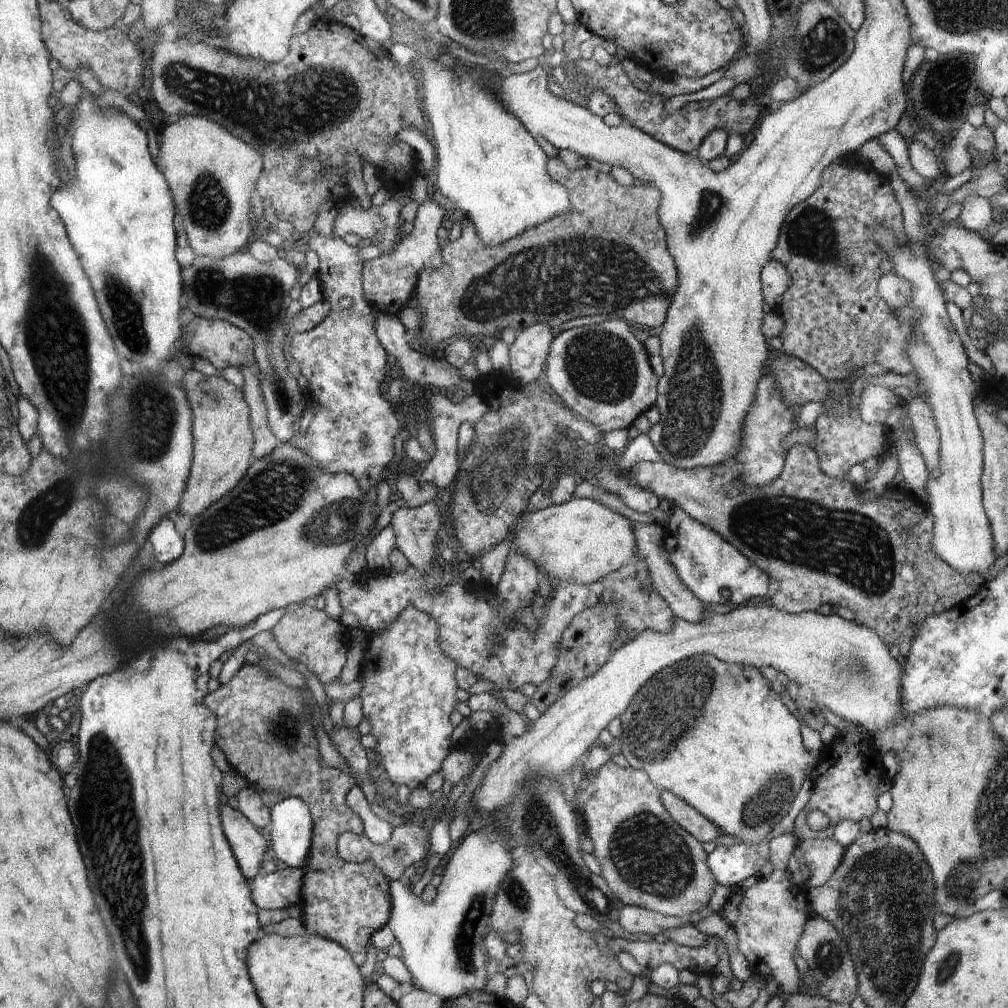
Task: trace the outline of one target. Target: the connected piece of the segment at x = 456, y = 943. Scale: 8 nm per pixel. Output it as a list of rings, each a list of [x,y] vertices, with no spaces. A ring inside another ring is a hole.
[[[490,823],[487,827],[488,829],[481,828],[478,832],[472,832],[458,845],[447,863],[442,882],[437,887],[436,898],[430,904],[424,902],[422,897],[413,894],[406,886],[403,886],[402,882],[389,882],[392,906],[387,926],[396,936],[396,940],[402,948],[404,964],[410,970],[412,982],[414,982],[411,988],[420,988],[428,994],[434,994],[442,1002],[454,1000],[454,998],[470,994],[470,992],[485,990],[488,982],[488,974],[484,968],[488,956],[483,946],[483,940],[489,930],[490,914],[492,914],[492,904],[494,904],[496,892],[498,892],[502,880],[506,878],[506,874],[512,872],[514,860],[510,854],[512,848],[507,848],[506,834],[502,830],[498,832],[496,830],[498,826],[494,823]]]

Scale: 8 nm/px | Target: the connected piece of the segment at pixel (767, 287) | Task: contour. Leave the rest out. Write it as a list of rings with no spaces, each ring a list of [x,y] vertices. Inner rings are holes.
[[[771,258],[762,269],[760,282],[763,300],[771,306],[773,311],[776,311],[782,295],[792,286],[792,278],[790,278],[788,270],[784,268],[783,264]]]

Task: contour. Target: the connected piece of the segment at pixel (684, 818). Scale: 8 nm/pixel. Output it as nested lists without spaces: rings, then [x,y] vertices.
[[[659,789],[659,792],[660,800],[664,808],[668,810],[668,814],[672,816],[672,820],[702,844],[714,842],[724,835],[710,820],[706,820],[700,812],[696,812],[682,798],[666,790]]]

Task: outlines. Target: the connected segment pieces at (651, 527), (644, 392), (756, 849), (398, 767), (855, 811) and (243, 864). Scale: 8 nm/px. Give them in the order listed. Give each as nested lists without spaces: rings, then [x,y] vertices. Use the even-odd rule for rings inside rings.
[[[632,522],[632,530],[634,530],[634,536],[636,536],[636,556],[638,560],[645,562],[648,578],[650,578],[653,589],[662,595],[664,602],[670,605],[670,610],[675,616],[682,618],[682,620],[688,620],[688,622],[700,622],[702,620],[700,614],[704,612],[706,607],[702,606],[701,600],[681,581],[676,568],[668,560],[668,554],[666,548],[664,548],[662,525]]]
[[[614,317],[598,323],[598,326],[568,329],[551,342],[545,364],[546,380],[551,393],[561,404],[596,426],[600,434],[632,427],[640,414],[645,414],[649,408],[655,406],[659,376],[652,370],[644,343],[634,333],[635,330],[632,330],[627,321]]]
[[[764,838],[764,846],[762,848],[760,848],[760,844],[746,846],[746,844],[742,843],[732,846],[717,846],[712,853],[707,854],[706,864],[710,868],[710,872],[712,872],[717,884],[737,887],[742,880],[746,880],[750,876],[758,876],[758,872],[765,866],[766,860],[769,860],[769,854],[768,841]]]
[[[407,606],[404,608],[402,614],[400,614],[388,628],[384,628],[380,634],[370,634],[367,639],[367,644],[368,646],[365,649],[364,656],[370,657],[370,664],[366,667],[367,671],[365,670],[362,673],[361,678],[364,684],[361,690],[361,698],[363,716],[371,725],[369,733],[374,736],[377,741],[376,748],[380,756],[382,756],[384,768],[386,768],[390,780],[392,780],[393,789],[406,785],[410,789],[423,787],[425,786],[426,780],[428,780],[432,774],[440,772],[442,763],[446,760],[446,757],[450,754],[450,750],[452,750],[454,746],[451,741],[451,736],[455,727],[450,722],[450,714],[454,709],[456,710],[456,703],[458,702],[456,700],[458,684],[456,683],[456,678],[454,678],[457,664],[450,656],[446,656],[444,650],[438,646],[438,624],[436,624],[436,620],[434,620],[430,614],[426,614],[426,612],[422,612],[422,610],[414,606]]]
[[[854,723],[852,728],[837,728],[836,738],[825,747],[820,762],[815,766],[812,774],[812,794],[806,806],[795,819],[794,832],[798,834],[798,841],[808,839],[833,838],[835,826],[842,821],[852,820],[858,822],[862,818],[871,818],[879,810],[876,798],[876,784],[878,778],[885,774],[882,764],[882,751],[877,751],[872,746],[872,737],[868,731],[856,730]],[[808,810],[820,810],[829,818],[828,828],[822,831],[814,831],[806,818]]]
[[[228,804],[220,806],[220,822],[240,872],[244,874],[249,886],[252,886],[252,880],[263,871],[263,857],[270,849],[268,838],[260,834],[258,828],[241,811],[234,810]]]

